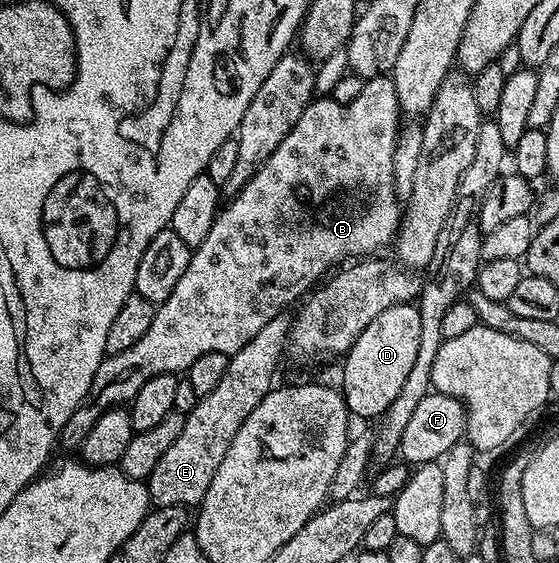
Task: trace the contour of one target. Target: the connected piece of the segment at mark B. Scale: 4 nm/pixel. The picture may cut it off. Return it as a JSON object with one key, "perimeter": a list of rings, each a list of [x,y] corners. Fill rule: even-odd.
{"perimeter":[[[391,75],[365,79],[362,94],[358,94],[358,98],[354,98],[354,102],[349,104],[340,104],[331,98],[313,99],[302,114],[302,118],[298,118],[294,130],[290,130],[290,134],[286,134],[286,138],[282,138],[282,146],[278,146],[278,150],[274,150],[274,154],[270,154],[270,158],[266,158],[266,166],[262,166],[262,170],[258,170],[258,174],[254,174],[254,178],[250,178],[250,182],[246,182],[242,191],[231,197],[226,206],[221,207],[217,212],[214,226],[210,226],[210,235],[206,237],[206,242],[202,242],[202,246],[198,246],[193,251],[190,262],[186,266],[186,274],[182,274],[182,278],[178,278],[178,286],[174,286],[170,298],[166,298],[166,302],[162,302],[157,307],[154,322],[150,322],[150,330],[146,330],[146,334],[142,334],[142,338],[138,338],[138,342],[134,342],[134,346],[130,346],[130,350],[122,350],[122,354],[113,356],[105,355],[104,361],[98,366],[98,374],[94,374],[94,382],[90,382],[90,390],[86,394],[86,398],[78,406],[78,410],[74,414],[70,414],[70,422],[66,422],[62,433],[62,444],[72,450],[79,449],[86,434],[90,434],[90,426],[94,426],[94,422],[98,422],[101,414],[110,407],[127,405],[136,397],[138,390],[142,390],[142,386],[146,386],[146,382],[150,382],[150,378],[158,378],[158,374],[163,372],[187,373],[188,367],[194,362],[198,362],[198,358],[202,358],[202,354],[217,352],[232,356],[238,350],[242,350],[242,346],[246,346],[246,342],[250,342],[250,338],[254,338],[254,334],[258,334],[258,330],[262,330],[262,326],[266,326],[266,322],[270,322],[270,318],[281,315],[288,310],[284,308],[290,307],[289,309],[291,309],[297,301],[307,297],[337,266],[343,265],[349,258],[371,257],[373,254],[379,253],[376,251],[386,247],[387,244],[389,247],[396,239],[396,231],[400,229],[402,215],[402,200],[401,197],[400,200],[396,197],[396,135],[400,132],[400,120],[402,121],[402,113]]]}

